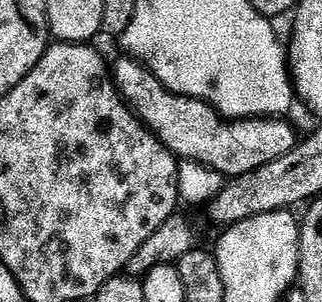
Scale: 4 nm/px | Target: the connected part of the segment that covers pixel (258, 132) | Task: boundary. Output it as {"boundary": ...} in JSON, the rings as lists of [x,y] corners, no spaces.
{"boundary":[[[131,56],[121,59],[114,66],[114,80],[120,87],[120,94],[152,135],[177,159],[198,162],[231,180],[241,178],[246,172],[254,172],[254,168],[262,168],[262,164],[270,164],[270,160],[286,156],[298,141],[298,135],[283,117],[229,120],[201,98],[187,98],[185,94],[166,89],[144,63]]]}

